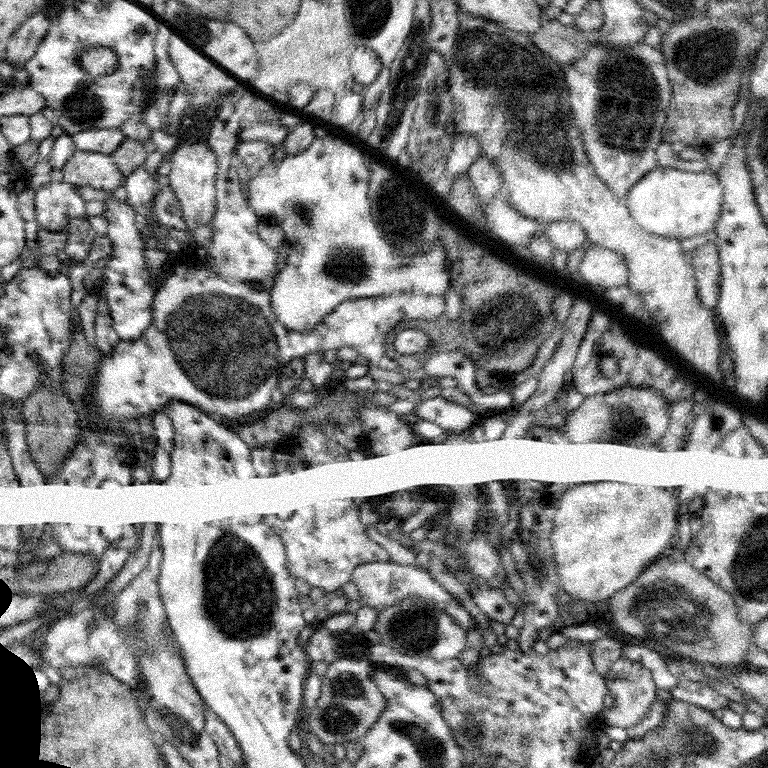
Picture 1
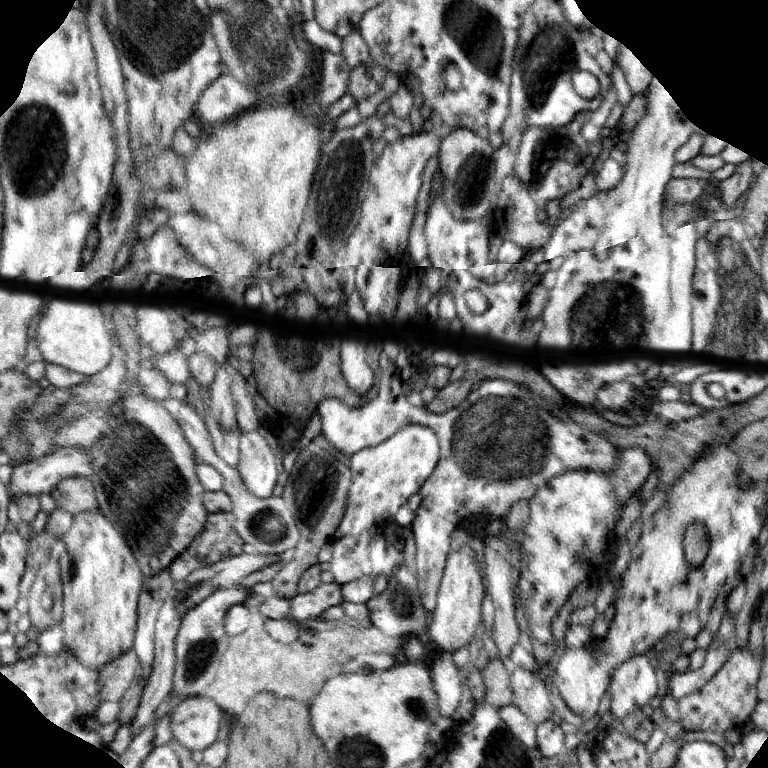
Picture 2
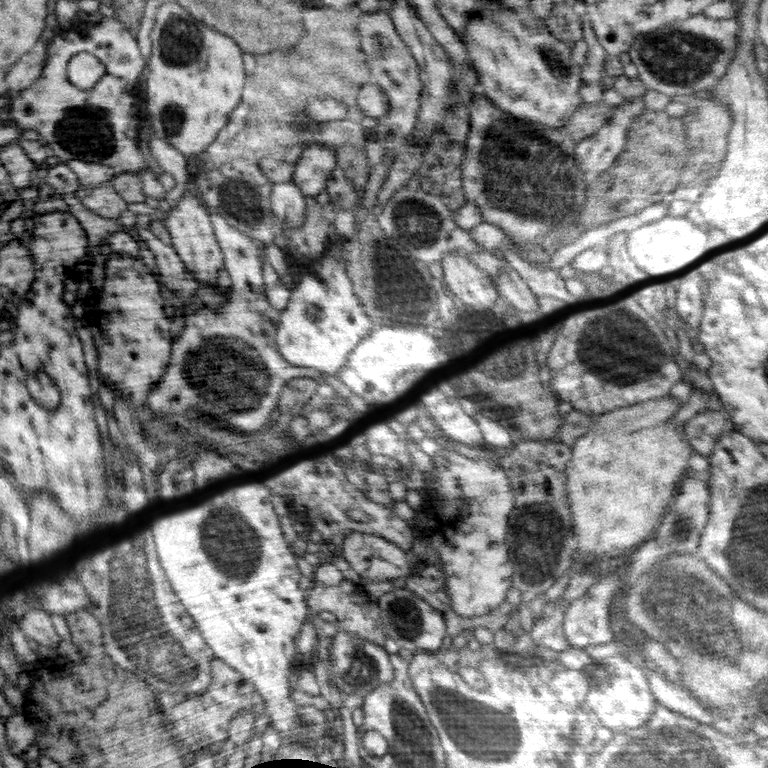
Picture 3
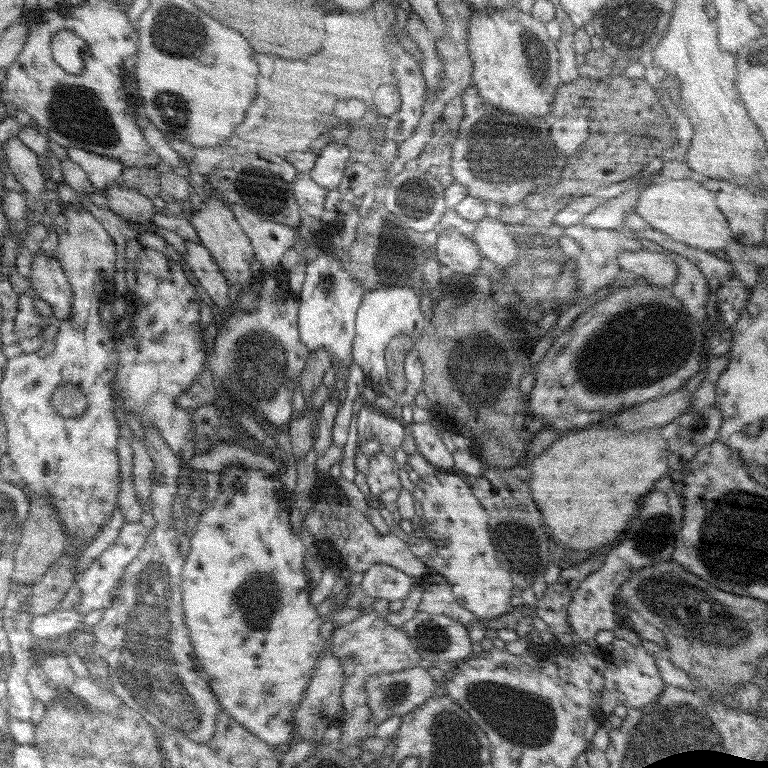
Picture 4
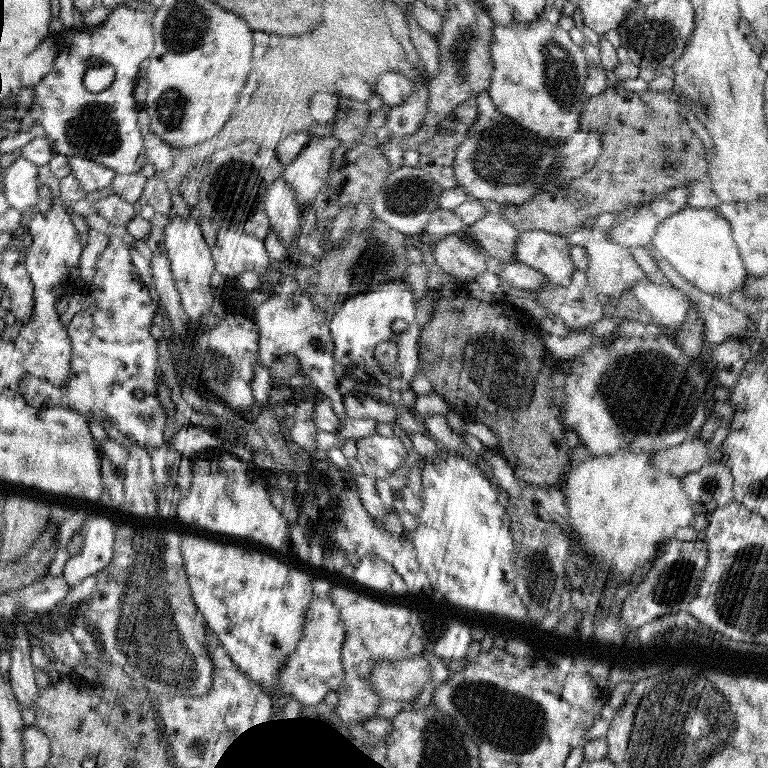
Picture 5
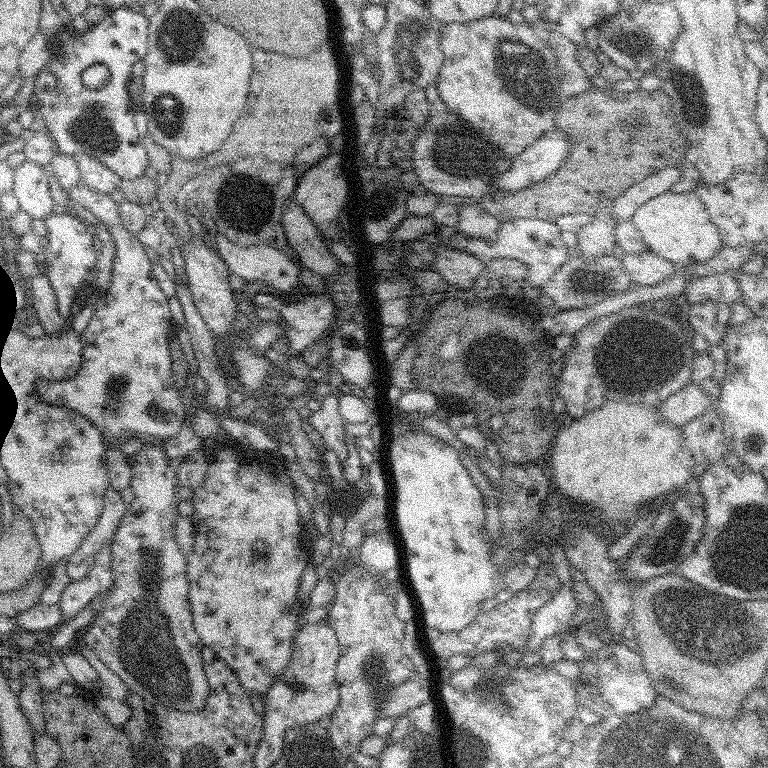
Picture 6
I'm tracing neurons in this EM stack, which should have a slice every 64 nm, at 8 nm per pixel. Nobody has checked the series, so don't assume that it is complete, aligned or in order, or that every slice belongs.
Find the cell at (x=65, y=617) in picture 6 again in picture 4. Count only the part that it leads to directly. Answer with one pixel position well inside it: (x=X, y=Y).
(x=99, y=580)

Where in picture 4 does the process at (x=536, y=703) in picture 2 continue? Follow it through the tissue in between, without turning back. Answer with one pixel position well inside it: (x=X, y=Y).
(x=128, y=203)

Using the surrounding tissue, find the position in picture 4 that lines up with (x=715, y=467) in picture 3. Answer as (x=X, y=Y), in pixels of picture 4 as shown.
(x=685, y=479)

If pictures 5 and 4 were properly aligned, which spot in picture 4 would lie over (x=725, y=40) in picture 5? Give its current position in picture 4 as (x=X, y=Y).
(x=696, y=24)

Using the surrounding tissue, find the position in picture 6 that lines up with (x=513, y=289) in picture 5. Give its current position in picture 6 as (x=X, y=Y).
(x=512, y=281)

